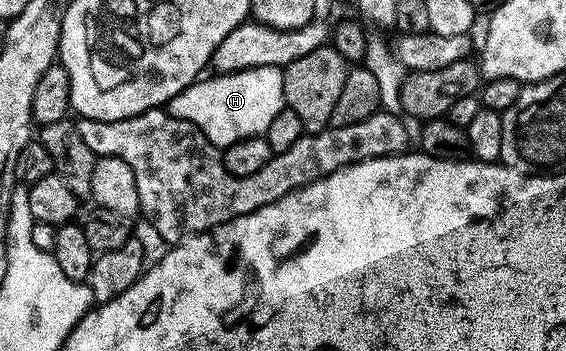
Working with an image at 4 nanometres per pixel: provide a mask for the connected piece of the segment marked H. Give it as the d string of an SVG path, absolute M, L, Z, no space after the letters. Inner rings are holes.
M256 67L210 76L210 79L198 78L197 82L183 89L183 93L169 102L167 110L177 119L198 127L207 141L218 149L230 147L235 141L252 135L264 135L275 115L285 107L285 73L280 67Z

